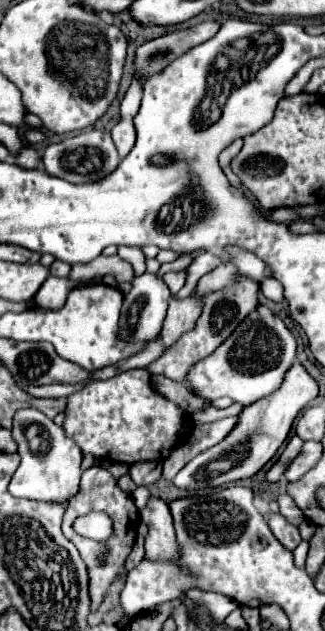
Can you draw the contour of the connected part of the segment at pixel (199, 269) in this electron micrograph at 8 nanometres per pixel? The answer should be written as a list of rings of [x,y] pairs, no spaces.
[[[206,252],[196,254],[196,256],[194,256],[194,260],[192,260],[192,264],[186,268],[186,284],[184,284],[184,288],[176,294],[176,298],[186,298],[186,296],[190,296],[190,294],[194,292],[194,288],[196,288],[198,280],[200,280],[206,272],[214,270],[214,268],[216,268],[216,266],[220,266],[220,264],[222,264],[220,260],[212,258],[212,256],[210,256],[210,254],[206,254]]]

